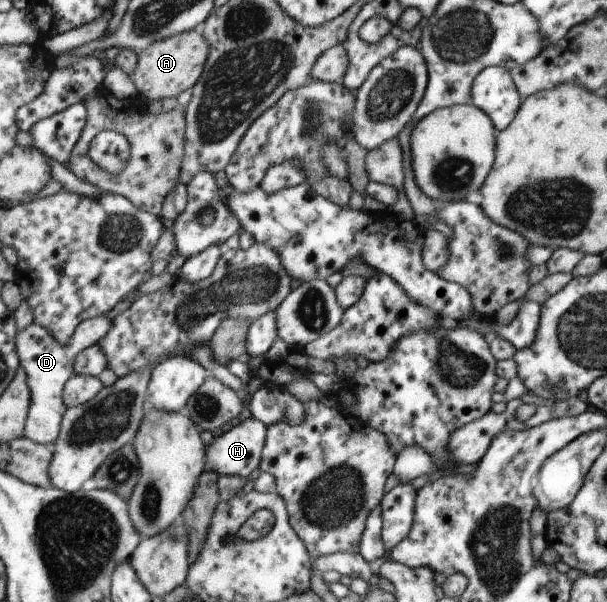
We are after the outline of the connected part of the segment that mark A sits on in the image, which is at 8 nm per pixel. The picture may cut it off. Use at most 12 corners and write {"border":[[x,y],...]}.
{"border":[[193,29],[150,43],[129,75],[139,100],[176,98],[209,49]]}

